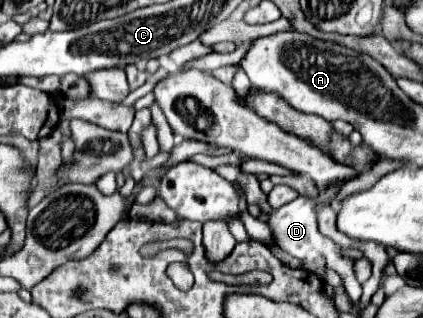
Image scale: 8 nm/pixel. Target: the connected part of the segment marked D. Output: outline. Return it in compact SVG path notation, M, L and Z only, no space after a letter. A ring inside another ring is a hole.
M333 186L333 188L327 190L327 194L325 194L323 198L317 198L317 200L309 200L309 198L305 198L305 196L299 196L299 198L295 198L293 202L289 202L289 204L277 208L271 216L267 216L265 222L267 222L267 226L271 228L275 242L277 242L285 252L289 252L291 256L303 260L303 262L305 262L305 270L315 272L315 270L317 270L319 266L323 266L323 262L325 262L327 268L335 270L335 272L341 276L341 280L343 280L343 284L345 284L345 292L349 294L349 298L351 298L353 302L359 302L359 298L361 298L361 284L357 282L355 272L353 272L355 260L351 260L351 258L339 254L335 242L333 242L331 238L325 238L323 234L319 234L319 230L317 230L315 204L321 202L321 200L329 202L329 200L335 196L335 192L337 192L337 188Z

